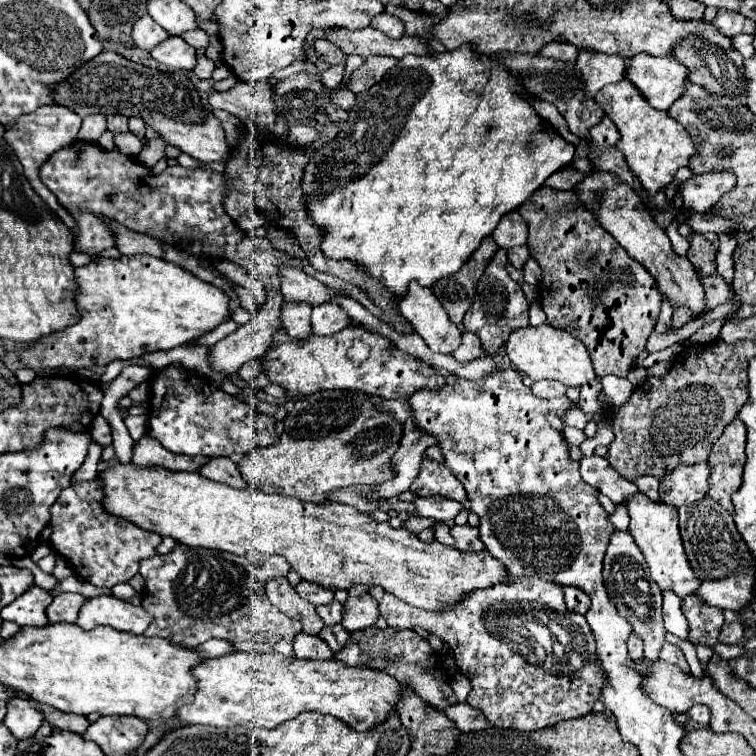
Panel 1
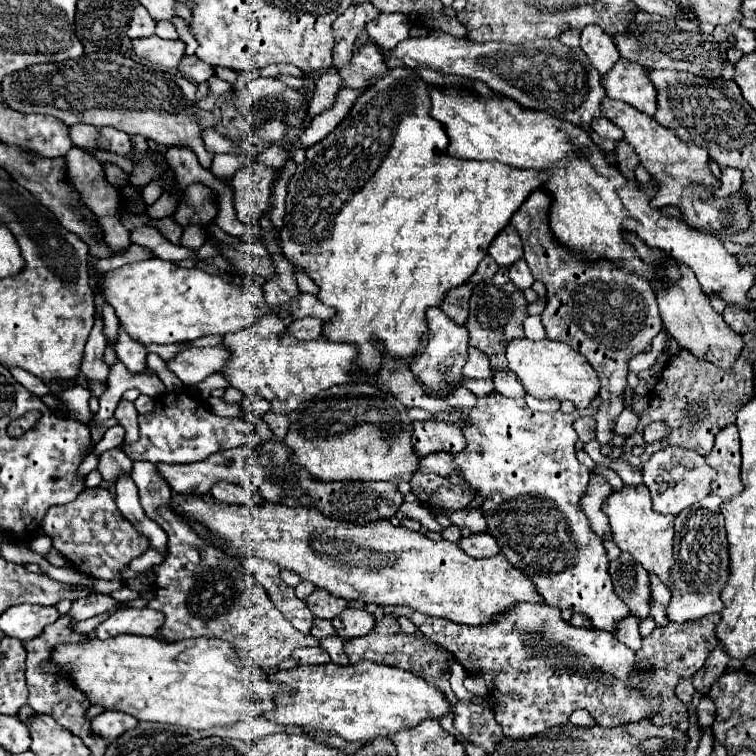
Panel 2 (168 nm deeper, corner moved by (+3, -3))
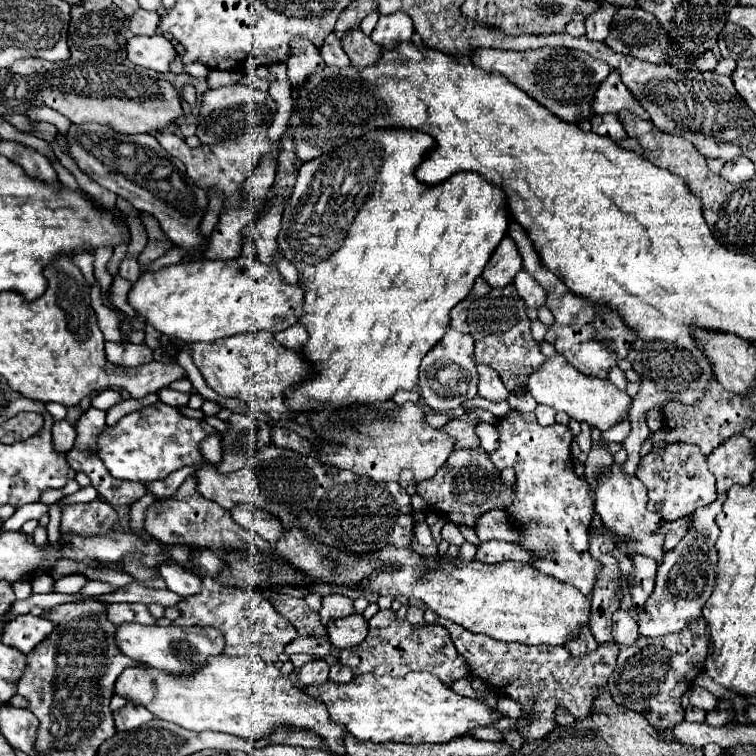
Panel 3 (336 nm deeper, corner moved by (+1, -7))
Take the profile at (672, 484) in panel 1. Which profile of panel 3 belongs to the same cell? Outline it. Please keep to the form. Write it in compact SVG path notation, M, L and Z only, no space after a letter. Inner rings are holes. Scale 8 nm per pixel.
M671 443L663 449L643 455L635 475L647 487L649 493L647 509L657 511L665 521L677 521L717 499L715 479L713 473L707 471L705 455L701 453L699 447L687 443Z

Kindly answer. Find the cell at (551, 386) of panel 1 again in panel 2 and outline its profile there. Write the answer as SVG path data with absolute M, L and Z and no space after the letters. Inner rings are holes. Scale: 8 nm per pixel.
M525 395L525 401L529 407L533 407L537 411L557 411L561 407L559 399L535 399L531 395Z

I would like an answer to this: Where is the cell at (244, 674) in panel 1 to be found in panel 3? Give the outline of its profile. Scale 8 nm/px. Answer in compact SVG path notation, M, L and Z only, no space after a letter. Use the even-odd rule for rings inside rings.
M409 673L405 677L361 675L341 687L337 683L309 687L309 693L327 705L333 723L345 725L355 739L373 743L447 743L475 727L493 725L501 717L497 709L485 707L481 699L455 693L431 673Z

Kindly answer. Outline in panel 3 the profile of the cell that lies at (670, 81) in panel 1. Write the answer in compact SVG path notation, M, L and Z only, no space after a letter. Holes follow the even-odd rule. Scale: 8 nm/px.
M611 71L611 75L599 85L597 95L593 97L593 113L595 115L605 115L605 113L621 113L621 111L631 111L639 115L641 119L649 119L647 111L629 95L629 89L621 83L619 75Z

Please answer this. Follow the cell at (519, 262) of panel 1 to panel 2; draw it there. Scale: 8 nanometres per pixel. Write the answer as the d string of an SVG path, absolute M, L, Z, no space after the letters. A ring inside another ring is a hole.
M519 259L519 261L515 261L509 267L509 277L515 283L515 287L519 287L519 289L527 289L535 281L533 275L531 275L531 271L529 271L529 267L527 267L527 261L525 259Z

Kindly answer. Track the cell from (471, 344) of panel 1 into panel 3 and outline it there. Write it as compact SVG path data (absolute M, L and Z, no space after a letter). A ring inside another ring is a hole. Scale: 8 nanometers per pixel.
M477 365L477 371L479 371L479 391L477 391L479 397L489 401L505 401L509 397L499 375L491 367Z

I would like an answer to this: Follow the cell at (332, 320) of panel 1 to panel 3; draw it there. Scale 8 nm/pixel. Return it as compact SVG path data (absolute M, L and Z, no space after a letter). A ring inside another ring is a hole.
M299 323L293 325L293 327L289 327L289 329L285 329L285 331L275 333L277 343L281 343L285 349L291 349L291 351L299 351L303 347L303 343L305 343L307 337L309 335L307 335L305 327L301 327Z

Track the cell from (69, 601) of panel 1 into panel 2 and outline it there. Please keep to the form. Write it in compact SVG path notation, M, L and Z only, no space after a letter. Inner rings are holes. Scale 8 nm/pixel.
M87 595L87 597L81 597L81 599L75 599L71 603L71 609L67 613L67 617L71 619L71 623L77 623L77 621L83 621L83 619L89 619L93 615L101 615L101 613L107 613L107 611L113 611L117 609L119 603L115 599L111 599L109 595Z

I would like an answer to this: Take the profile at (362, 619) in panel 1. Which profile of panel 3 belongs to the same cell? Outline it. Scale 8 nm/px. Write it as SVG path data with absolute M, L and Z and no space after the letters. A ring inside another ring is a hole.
M351 615L345 619L337 619L333 623L327 623L327 637L329 643L337 649L349 649L363 643L367 635L367 621L361 615Z

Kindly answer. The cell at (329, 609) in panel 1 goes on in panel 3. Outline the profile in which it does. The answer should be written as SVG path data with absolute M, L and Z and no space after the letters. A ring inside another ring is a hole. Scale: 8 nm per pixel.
M297 637L289 643L289 653L307 653L307 655L319 655L325 657L331 653L331 647L321 637Z

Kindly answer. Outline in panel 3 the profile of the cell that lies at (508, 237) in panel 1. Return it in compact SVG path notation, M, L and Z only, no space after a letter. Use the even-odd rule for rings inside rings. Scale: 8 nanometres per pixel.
M505 237L497 245L489 263L485 265L481 277L485 279L485 283L489 287L497 289L497 287L509 285L513 281L513 277L521 271L521 267L523 267L523 261L521 261L521 255L517 251L517 245L513 243L513 239Z

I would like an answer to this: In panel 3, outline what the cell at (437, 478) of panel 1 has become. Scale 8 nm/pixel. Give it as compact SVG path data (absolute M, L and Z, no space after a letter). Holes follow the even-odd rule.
M483 447L455 449L453 455L449 455L445 467L441 467L441 471L433 475L433 479L417 483L417 493L423 499L427 499L427 503L435 511L443 513L447 521L459 527L461 525L475 527L475 519L479 519L479 515L483 515L489 509L507 509L515 499L515 489L503 485L499 469L491 463Z

